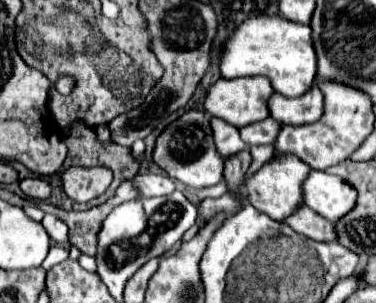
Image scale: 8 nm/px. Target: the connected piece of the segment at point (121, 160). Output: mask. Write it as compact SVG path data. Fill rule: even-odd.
M85 124L71 126L65 132L71 132L69 166L89 166L89 168L105 166L105 168L113 170L115 180L103 194L103 202L115 194L115 190L123 178L133 178L139 172L139 162L137 162L137 158L133 158L131 148L119 146L119 144L101 146L95 140L95 132Z

